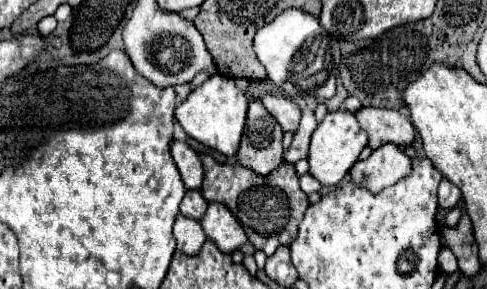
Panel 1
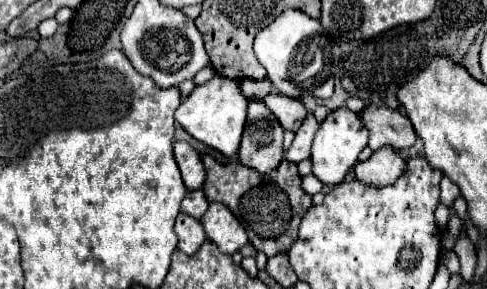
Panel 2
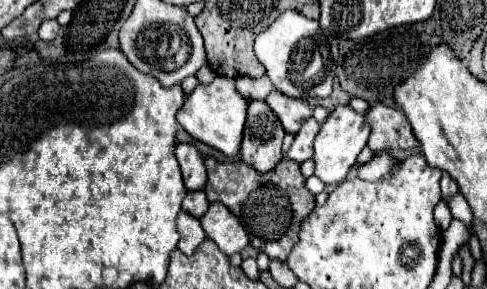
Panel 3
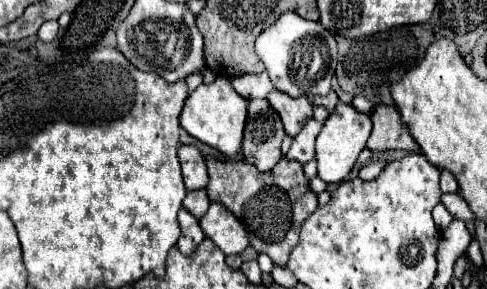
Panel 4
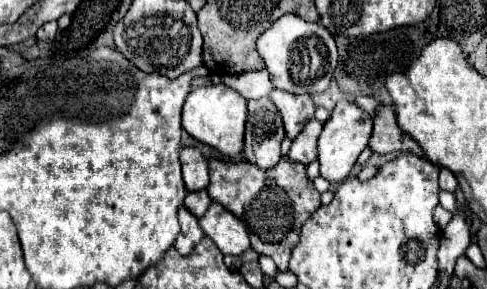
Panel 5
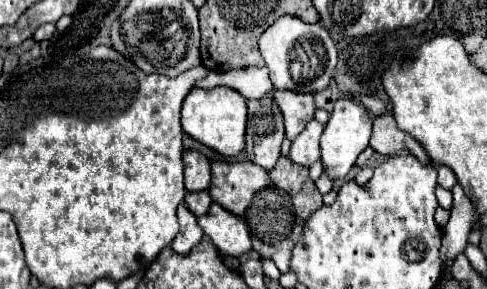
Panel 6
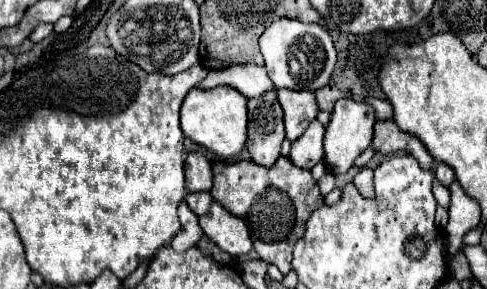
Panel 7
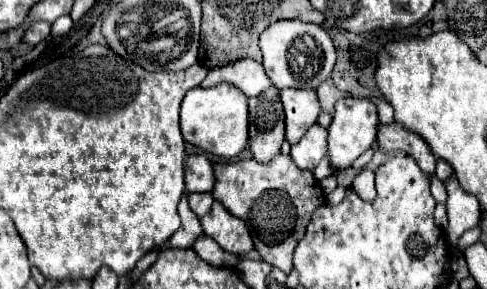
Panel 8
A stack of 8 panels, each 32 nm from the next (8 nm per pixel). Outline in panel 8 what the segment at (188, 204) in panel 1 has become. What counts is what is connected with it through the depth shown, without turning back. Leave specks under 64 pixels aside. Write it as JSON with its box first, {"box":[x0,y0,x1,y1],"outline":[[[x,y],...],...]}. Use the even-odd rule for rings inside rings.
{"box":[188,192,214,218],"outline":[[[200,192],[200,194],[188,194],[188,202],[190,202],[192,212],[194,212],[198,218],[202,218],[202,216],[210,210],[214,198],[212,198],[212,194],[208,194],[208,192],[204,192],[204,194]]]}

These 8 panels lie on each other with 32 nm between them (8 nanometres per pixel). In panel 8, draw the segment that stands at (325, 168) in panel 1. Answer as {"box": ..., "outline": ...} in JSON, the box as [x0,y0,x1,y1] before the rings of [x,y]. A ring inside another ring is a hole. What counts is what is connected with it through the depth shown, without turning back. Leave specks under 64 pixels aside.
{"box":[328,96,378,172],"outline":[[[350,96],[336,102],[336,112],[328,128],[328,158],[336,172],[348,170],[352,162],[374,144],[376,126],[378,126],[378,114],[376,114],[376,106],[370,100],[358,100]]]}

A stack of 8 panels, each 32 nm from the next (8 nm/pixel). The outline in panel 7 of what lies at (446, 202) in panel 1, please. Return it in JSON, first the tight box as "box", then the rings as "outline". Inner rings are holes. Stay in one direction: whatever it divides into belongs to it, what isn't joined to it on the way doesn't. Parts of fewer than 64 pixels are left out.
{"box":[436,164,456,188],"outline":[[[438,164],[438,166],[436,166],[436,178],[438,178],[438,182],[440,182],[444,188],[450,188],[450,184],[456,180],[452,168],[446,166],[446,164]]]}

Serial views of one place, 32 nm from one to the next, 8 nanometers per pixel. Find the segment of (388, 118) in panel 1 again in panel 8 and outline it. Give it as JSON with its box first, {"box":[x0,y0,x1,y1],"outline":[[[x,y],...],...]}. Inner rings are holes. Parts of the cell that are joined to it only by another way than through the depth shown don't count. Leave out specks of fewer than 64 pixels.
{"box":[376,122,436,174],"outline":[[[392,122],[392,124],[378,124],[376,148],[382,150],[382,152],[402,150],[402,152],[410,154],[412,158],[416,158],[416,162],[420,164],[422,172],[434,174],[436,158],[434,158],[434,154],[430,152],[430,148],[426,146],[426,142],[424,142],[418,134],[402,128],[402,126],[396,124],[396,122]]]}

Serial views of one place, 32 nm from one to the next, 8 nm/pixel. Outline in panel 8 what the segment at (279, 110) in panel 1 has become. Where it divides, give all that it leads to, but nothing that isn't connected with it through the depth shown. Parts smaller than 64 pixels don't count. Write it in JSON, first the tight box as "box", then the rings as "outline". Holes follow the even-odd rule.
{"box":[280,90,322,144],"outline":[[[280,90],[280,100],[286,114],[286,140],[296,144],[322,112],[316,90]]]}

